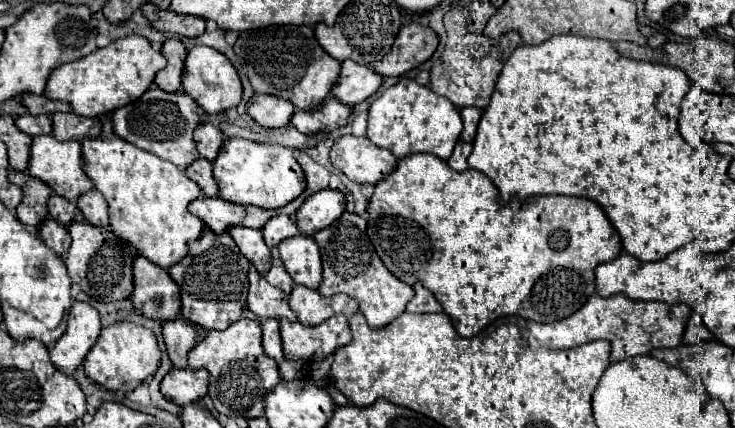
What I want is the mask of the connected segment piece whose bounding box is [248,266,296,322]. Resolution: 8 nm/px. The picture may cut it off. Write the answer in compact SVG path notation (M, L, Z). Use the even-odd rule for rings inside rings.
M250 266L248 272L248 280L250 280L250 290L248 290L248 308L260 316L260 318L288 318L288 320L296 320L296 314L290 310L288 306L288 296L268 284L264 280L264 276L260 276L260 272Z

